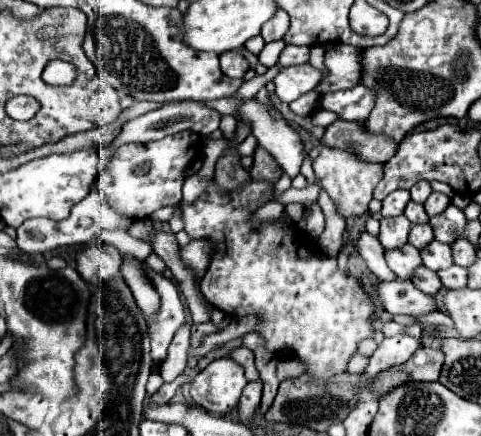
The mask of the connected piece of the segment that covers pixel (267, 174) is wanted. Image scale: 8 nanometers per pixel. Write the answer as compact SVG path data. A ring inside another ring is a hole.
M256 147L254 165L250 169L250 175L252 175L252 179L258 179L258 181L276 183L282 175L282 167L278 167L278 163L274 163L274 157L270 157L268 151L262 151L262 147Z

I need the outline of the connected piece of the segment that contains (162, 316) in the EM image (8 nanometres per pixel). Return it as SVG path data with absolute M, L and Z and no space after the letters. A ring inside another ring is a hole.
M150 271L154 285L162 297L160 313L154 317L148 317L150 327L150 341L152 341L152 359L156 365L160 365L168 355L168 345L180 325L184 325L184 307L178 297L178 289L174 283L154 271Z

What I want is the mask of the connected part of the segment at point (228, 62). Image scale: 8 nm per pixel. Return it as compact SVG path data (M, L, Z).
M228 51L220 55L220 69L228 77L242 77L250 69L250 63L242 55L242 51Z

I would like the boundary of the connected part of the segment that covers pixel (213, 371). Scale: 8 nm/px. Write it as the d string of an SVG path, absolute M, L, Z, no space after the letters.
M216 359L194 377L190 395L208 413L228 413L238 405L246 383L244 369L234 359Z

